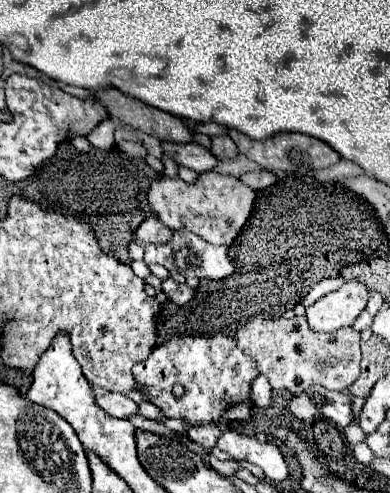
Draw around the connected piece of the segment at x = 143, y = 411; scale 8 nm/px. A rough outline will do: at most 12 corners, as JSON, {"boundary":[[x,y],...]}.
{"boundary":[[148,400],[140,402],[140,416],[166,420],[158,406]]}

